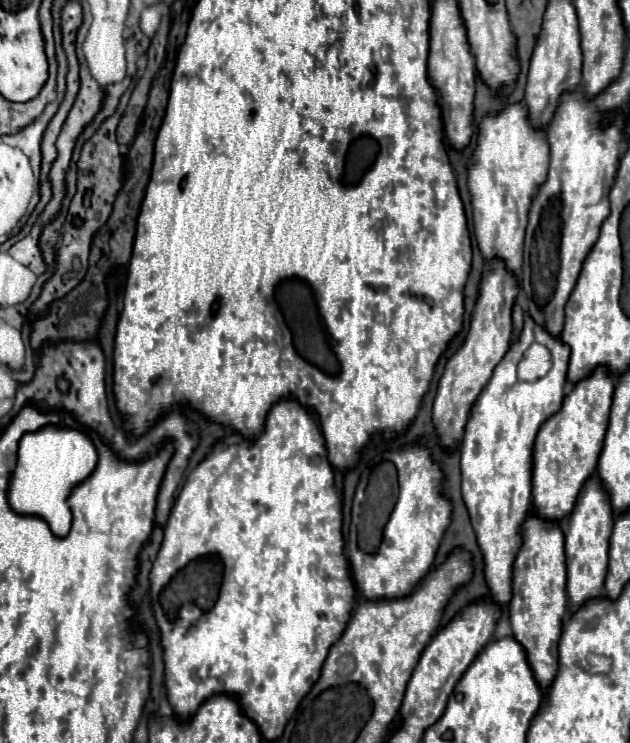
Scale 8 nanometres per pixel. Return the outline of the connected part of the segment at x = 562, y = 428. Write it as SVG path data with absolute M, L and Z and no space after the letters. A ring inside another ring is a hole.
M598 367L588 379L572 387L562 409L540 427L532 463L532 505L536 505L536 513L540 513L540 517L548 517L548 521L562 521L568 517L568 513L572 513L572 501L576 501L576 493L580 493L580 485L596 473L608 427L612 393L614 379L604 367Z

